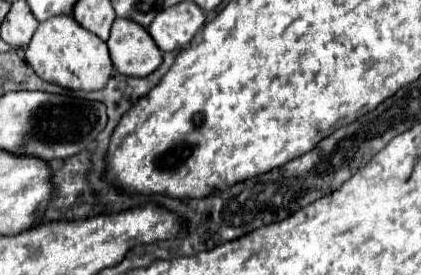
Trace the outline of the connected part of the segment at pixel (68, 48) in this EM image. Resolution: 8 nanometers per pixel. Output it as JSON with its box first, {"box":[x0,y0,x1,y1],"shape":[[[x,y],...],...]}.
{"box":[25,17,111,91],"shape":[[[51,17],[41,23],[25,49],[25,61],[33,67],[33,71],[47,83],[65,87],[65,89],[81,89],[81,91],[97,91],[111,77],[111,57],[107,51],[107,43],[101,41],[95,33],[81,29],[73,17]]]}

